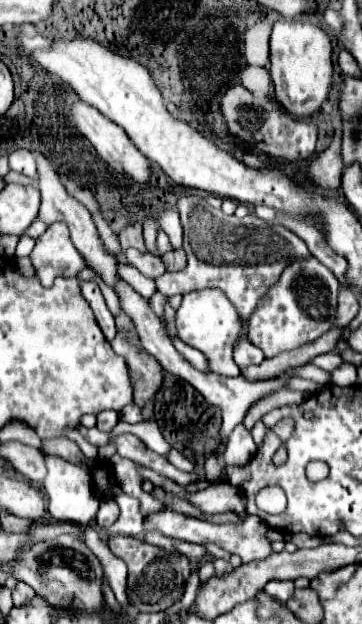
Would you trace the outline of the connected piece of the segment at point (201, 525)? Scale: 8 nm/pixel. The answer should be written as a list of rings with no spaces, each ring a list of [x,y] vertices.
[[[160,510],[160,512],[154,512],[150,514],[146,520],[144,520],[144,532],[160,532],[168,538],[176,538],[176,540],[184,540],[184,542],[192,542],[192,544],[216,544],[224,550],[228,550],[230,554],[238,554],[242,558],[244,564],[252,562],[252,560],[260,560],[260,558],[266,558],[272,548],[270,548],[270,542],[266,540],[266,530],[268,526],[264,526],[264,522],[260,522],[260,518],[248,514],[246,516],[246,522],[242,526],[232,526],[232,524],[210,524],[206,520],[198,520],[198,518],[190,518],[190,516],[184,516],[184,514],[178,514],[178,512],[172,512],[172,510]]]

